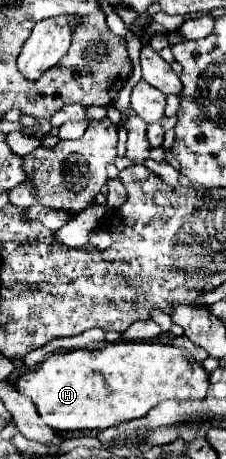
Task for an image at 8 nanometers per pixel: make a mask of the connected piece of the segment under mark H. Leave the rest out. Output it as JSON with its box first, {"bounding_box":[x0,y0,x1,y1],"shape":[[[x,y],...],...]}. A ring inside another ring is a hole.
{"bounding_box":[16,341,208,429],"shape":[[[120,341],[94,351],[52,353],[38,369],[20,375],[16,389],[34,401],[40,417],[52,429],[106,429],[144,417],[166,399],[204,399],[208,373],[180,347],[150,341]]]}

